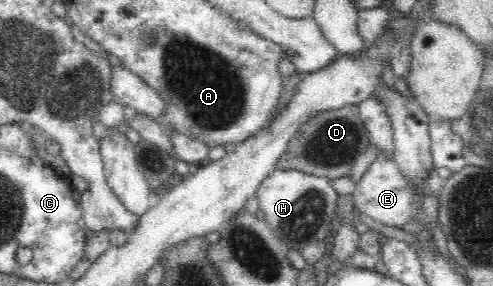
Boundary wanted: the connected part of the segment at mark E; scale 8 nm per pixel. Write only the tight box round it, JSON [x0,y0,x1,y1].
[353,151,422,229]

